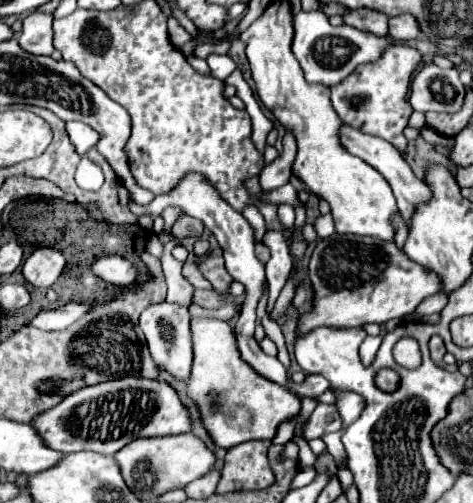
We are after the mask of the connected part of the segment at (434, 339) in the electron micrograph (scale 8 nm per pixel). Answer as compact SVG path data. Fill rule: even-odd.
M433 335L428 342L428 347L431 360L433 360L437 366L445 366L443 356L447 354L447 350L445 350L445 342L443 342L443 338L439 335Z

